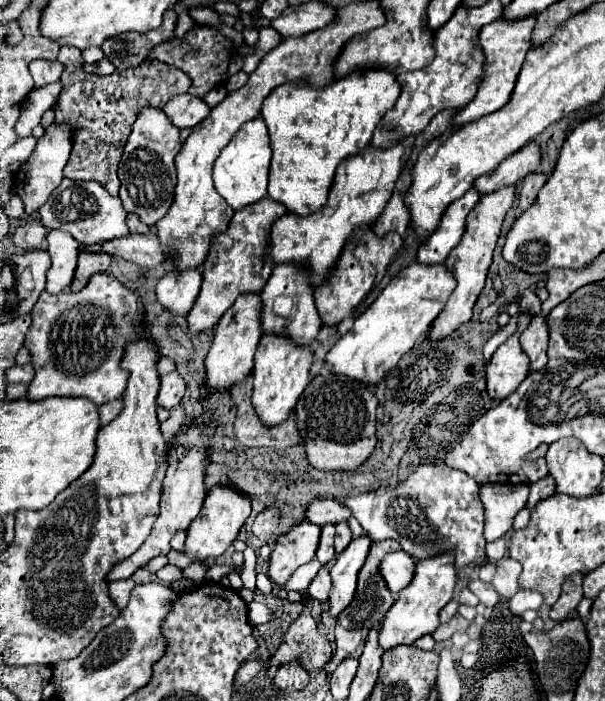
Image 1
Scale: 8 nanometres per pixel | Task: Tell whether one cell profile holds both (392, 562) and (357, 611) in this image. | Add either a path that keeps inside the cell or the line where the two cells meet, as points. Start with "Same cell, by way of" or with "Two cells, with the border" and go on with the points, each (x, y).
Two cells, with the border (395, 596), (389, 591), (389, 588), (386, 588), (384, 580), (382, 580), (381, 574), (378, 572), (378, 566), (381, 559), (387, 553), (402, 550)

